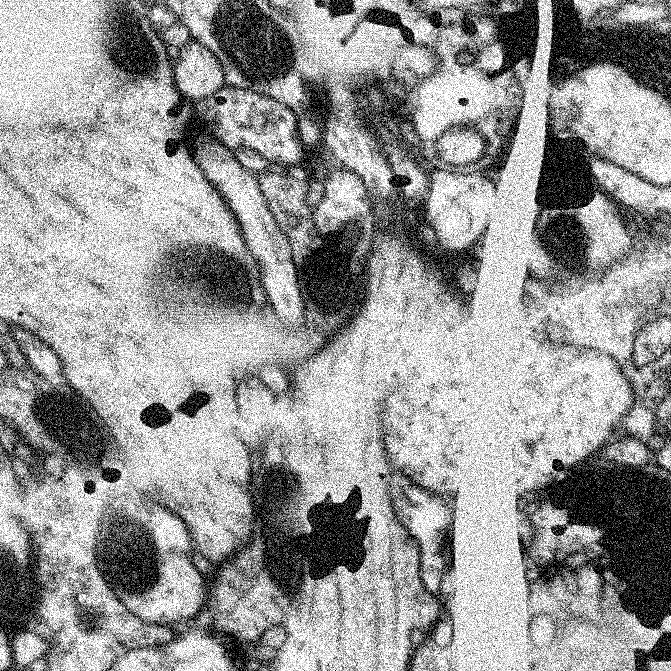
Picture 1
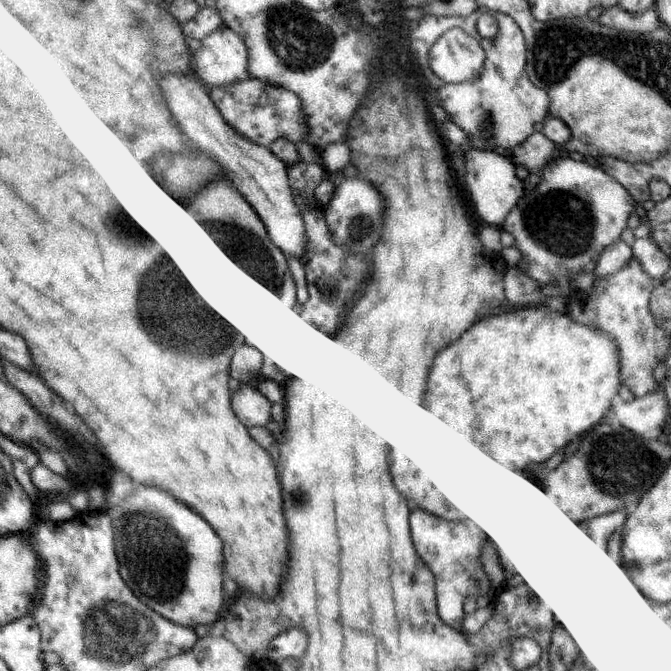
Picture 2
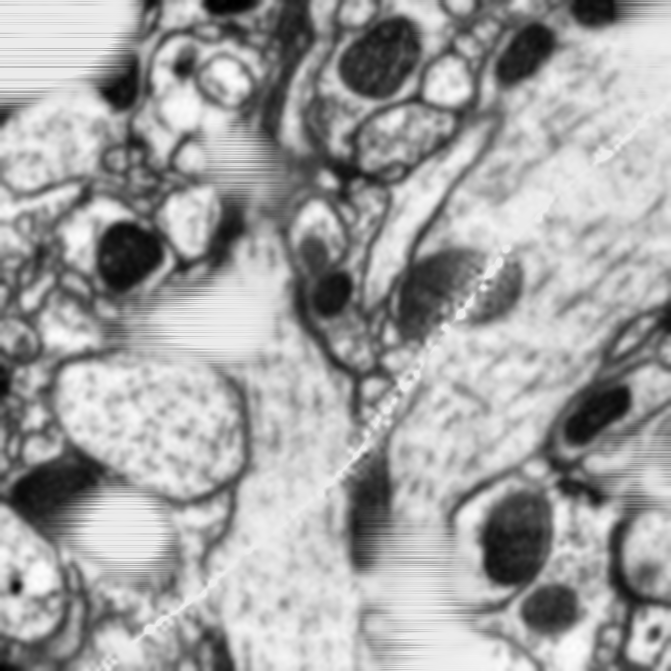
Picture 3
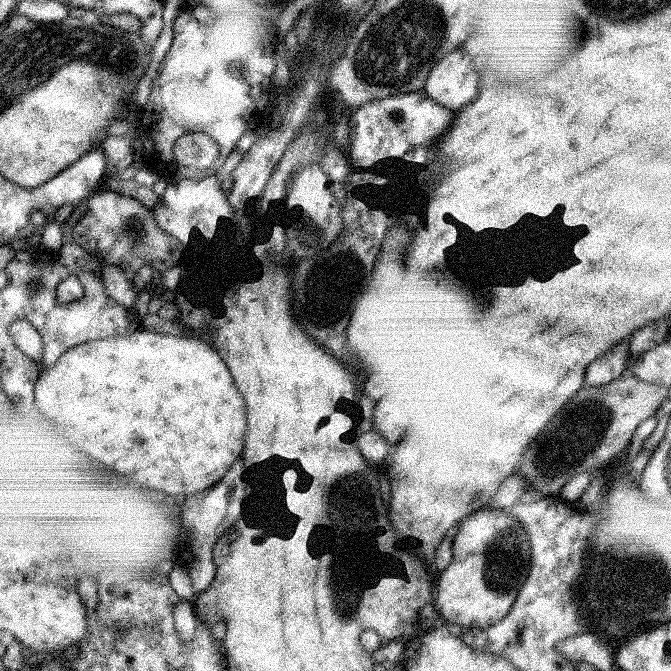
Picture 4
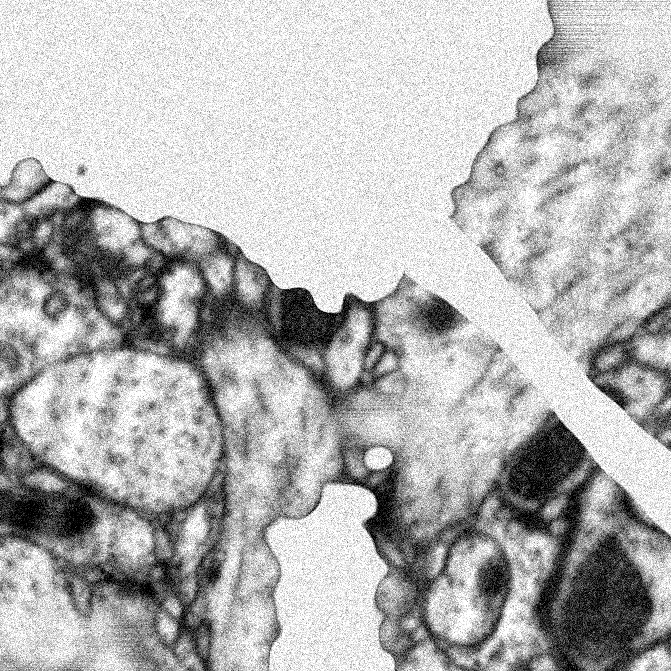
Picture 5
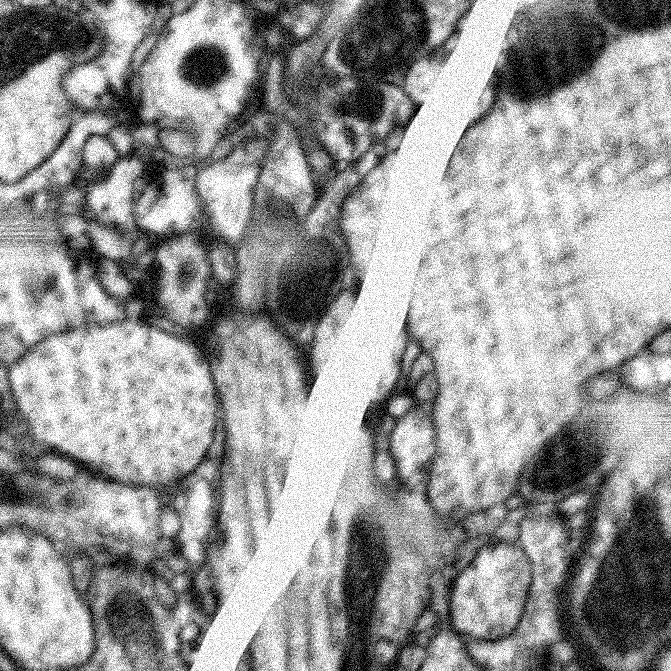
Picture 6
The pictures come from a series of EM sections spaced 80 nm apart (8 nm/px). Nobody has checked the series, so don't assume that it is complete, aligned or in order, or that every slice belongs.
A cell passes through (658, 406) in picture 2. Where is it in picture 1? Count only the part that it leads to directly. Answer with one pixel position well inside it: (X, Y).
(630, 453)

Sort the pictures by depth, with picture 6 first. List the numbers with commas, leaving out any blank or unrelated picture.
6, 5, 4, 1, 3, 2

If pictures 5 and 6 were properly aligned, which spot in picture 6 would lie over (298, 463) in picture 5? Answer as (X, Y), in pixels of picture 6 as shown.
(289, 435)

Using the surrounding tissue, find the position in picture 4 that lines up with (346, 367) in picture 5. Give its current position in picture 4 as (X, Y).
(361, 352)

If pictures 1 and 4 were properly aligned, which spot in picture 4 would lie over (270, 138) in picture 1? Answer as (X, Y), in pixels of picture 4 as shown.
(384, 143)

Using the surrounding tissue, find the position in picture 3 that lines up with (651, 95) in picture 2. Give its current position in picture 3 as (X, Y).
(19, 114)

